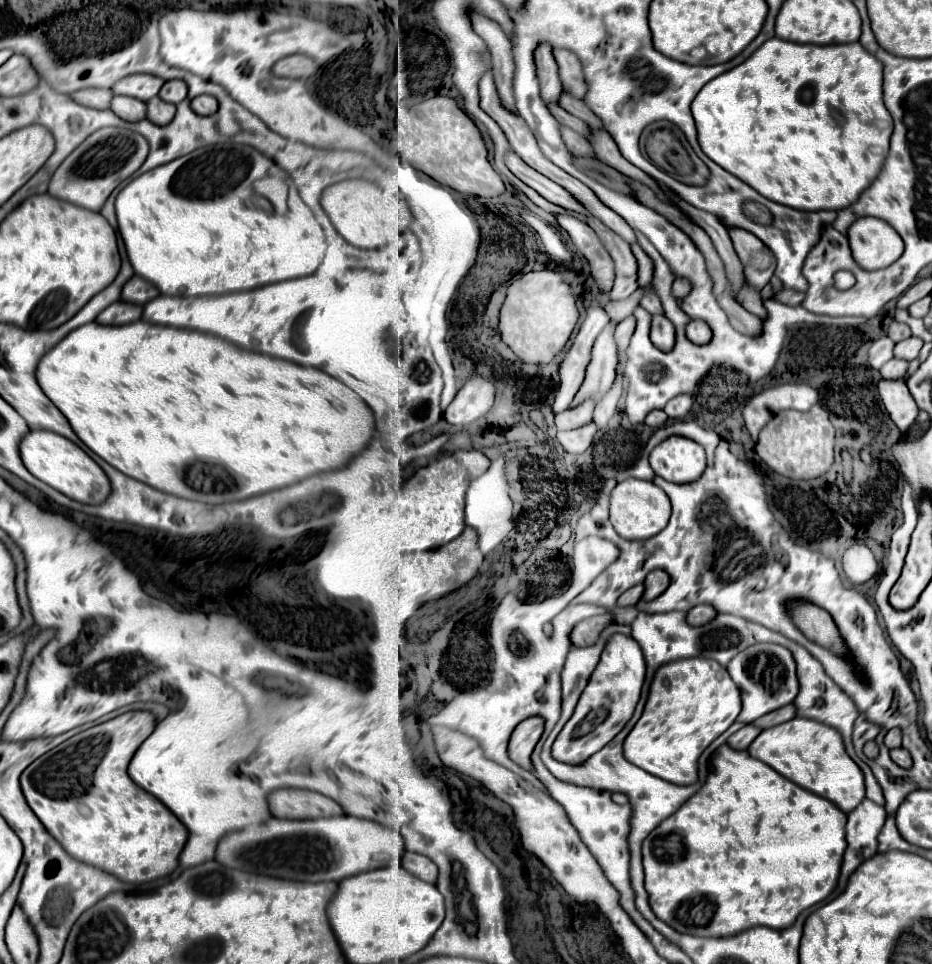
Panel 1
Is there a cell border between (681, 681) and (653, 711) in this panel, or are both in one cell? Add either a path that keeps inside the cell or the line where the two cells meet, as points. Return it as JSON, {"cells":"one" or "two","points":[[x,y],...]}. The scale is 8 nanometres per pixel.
{"cells":"one","points":[[668,708]]}

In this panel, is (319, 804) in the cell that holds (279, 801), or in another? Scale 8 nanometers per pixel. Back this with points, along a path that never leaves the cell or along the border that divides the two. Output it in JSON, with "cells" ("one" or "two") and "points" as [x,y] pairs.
{"cells":"one","points":[[299,799]]}

